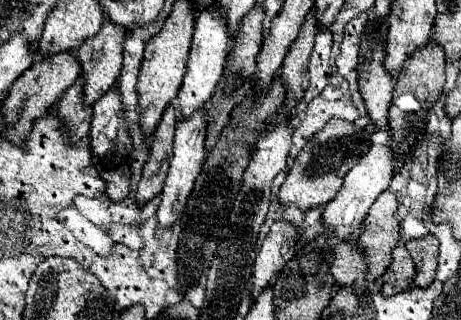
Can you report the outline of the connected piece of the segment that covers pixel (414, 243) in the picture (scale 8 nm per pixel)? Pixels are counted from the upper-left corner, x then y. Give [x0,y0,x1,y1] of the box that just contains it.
[405,234,439,288]

